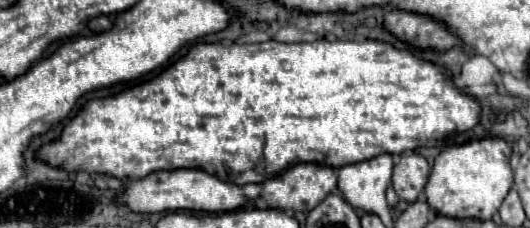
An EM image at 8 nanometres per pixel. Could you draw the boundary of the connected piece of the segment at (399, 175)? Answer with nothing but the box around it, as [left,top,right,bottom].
[393,155,429,201]

